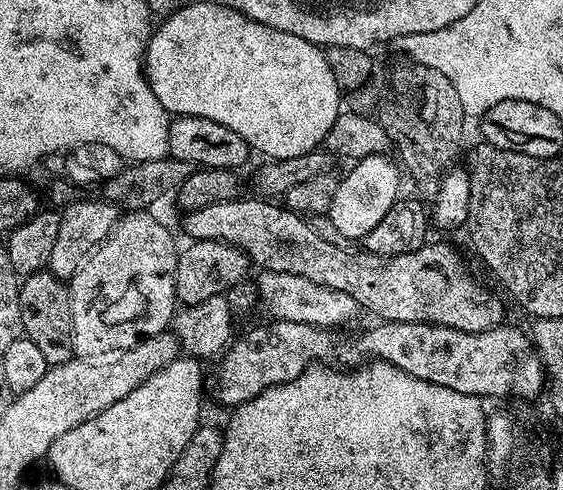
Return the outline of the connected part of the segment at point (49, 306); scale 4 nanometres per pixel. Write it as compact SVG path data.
M48 269L24 275L19 292L19 308L24 337L43 351L49 367L58 366L74 357L73 309L68 285L62 279L50 274Z

